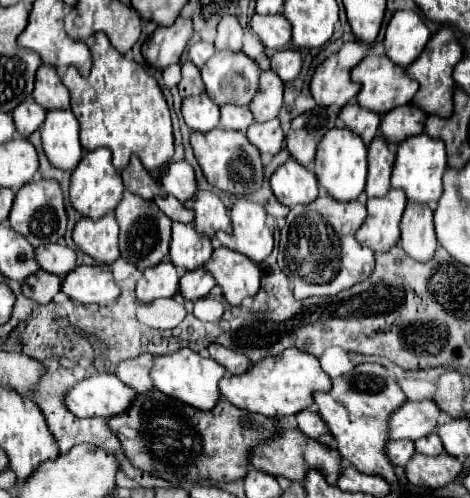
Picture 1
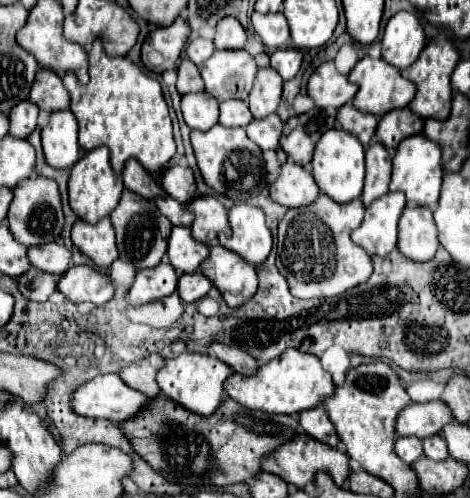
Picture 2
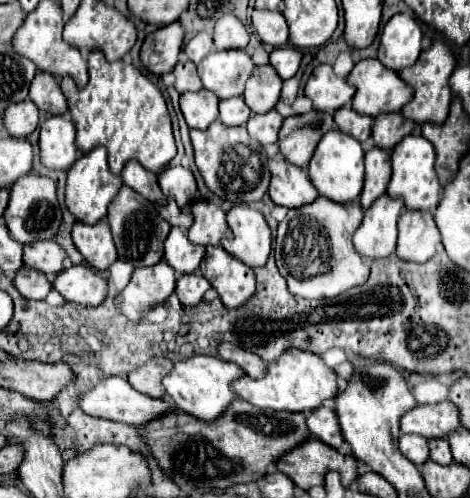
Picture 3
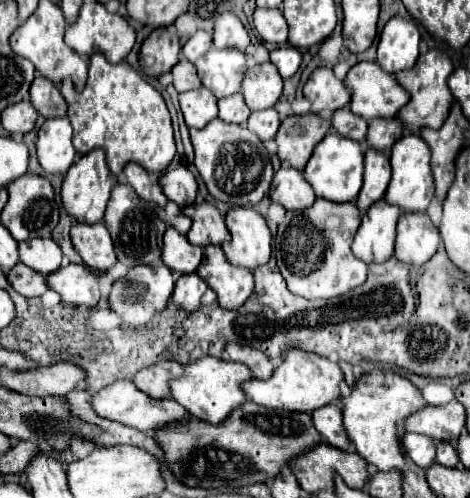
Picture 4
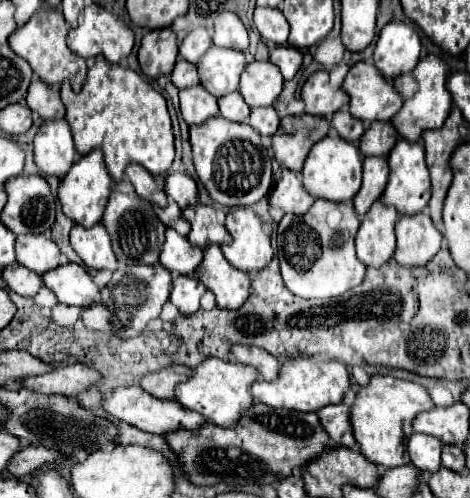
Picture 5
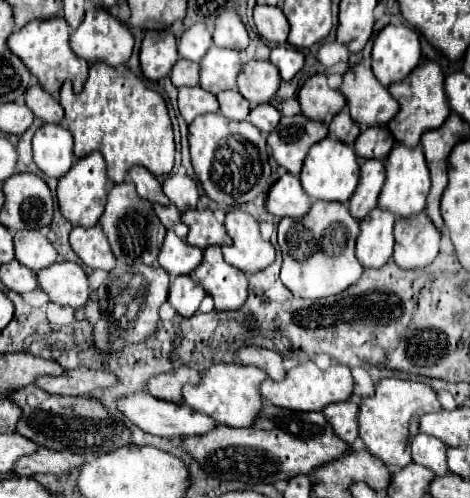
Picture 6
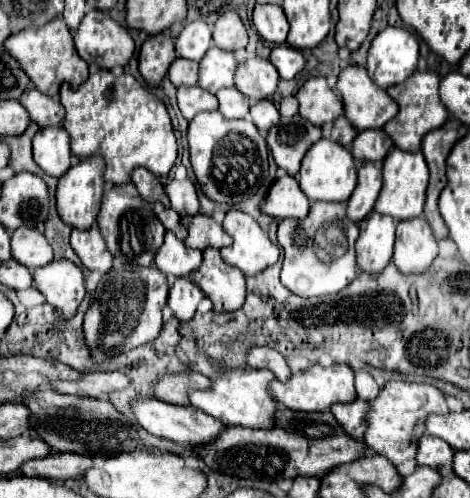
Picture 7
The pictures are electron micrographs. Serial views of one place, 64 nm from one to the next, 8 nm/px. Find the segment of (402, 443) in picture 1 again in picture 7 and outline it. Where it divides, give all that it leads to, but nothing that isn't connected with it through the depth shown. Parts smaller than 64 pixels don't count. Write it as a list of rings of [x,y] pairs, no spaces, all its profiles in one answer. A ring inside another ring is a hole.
[[[422,436],[416,454],[418,466],[430,466],[446,478],[452,476],[452,458],[454,458],[454,450],[442,438]]]

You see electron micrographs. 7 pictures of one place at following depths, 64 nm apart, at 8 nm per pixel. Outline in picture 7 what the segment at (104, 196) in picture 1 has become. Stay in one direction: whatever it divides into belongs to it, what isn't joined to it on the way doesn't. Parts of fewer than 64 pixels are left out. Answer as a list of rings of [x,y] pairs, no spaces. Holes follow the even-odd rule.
[[[94,156],[94,158],[80,160],[58,180],[56,210],[64,224],[78,228],[78,230],[88,230],[94,226],[98,212],[100,212],[100,204],[102,204],[102,192],[104,192],[102,174],[104,174],[104,162],[100,162],[98,156]]]

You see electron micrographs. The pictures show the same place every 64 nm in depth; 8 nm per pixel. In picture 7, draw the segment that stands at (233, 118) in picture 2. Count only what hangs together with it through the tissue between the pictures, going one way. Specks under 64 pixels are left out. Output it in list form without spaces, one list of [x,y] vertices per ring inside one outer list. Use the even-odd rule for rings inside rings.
[[[234,86],[220,90],[216,94],[216,98],[220,100],[220,112],[230,120],[232,118],[246,118],[250,112],[250,98]]]

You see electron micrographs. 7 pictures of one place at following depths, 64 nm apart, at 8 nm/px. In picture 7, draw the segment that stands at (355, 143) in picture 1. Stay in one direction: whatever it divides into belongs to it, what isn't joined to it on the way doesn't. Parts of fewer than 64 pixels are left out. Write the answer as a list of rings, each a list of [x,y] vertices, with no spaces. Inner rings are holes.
[[[318,140],[304,156],[298,172],[300,190],[310,202],[346,202],[356,188],[356,162],[346,148],[340,148],[334,140]]]

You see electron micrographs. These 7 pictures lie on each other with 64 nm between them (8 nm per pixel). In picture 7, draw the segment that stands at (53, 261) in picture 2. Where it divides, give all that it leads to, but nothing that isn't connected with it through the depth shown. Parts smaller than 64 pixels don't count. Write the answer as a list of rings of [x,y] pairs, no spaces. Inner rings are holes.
[[[16,228],[12,232],[12,258],[22,266],[34,270],[54,260],[52,246],[36,228]]]

